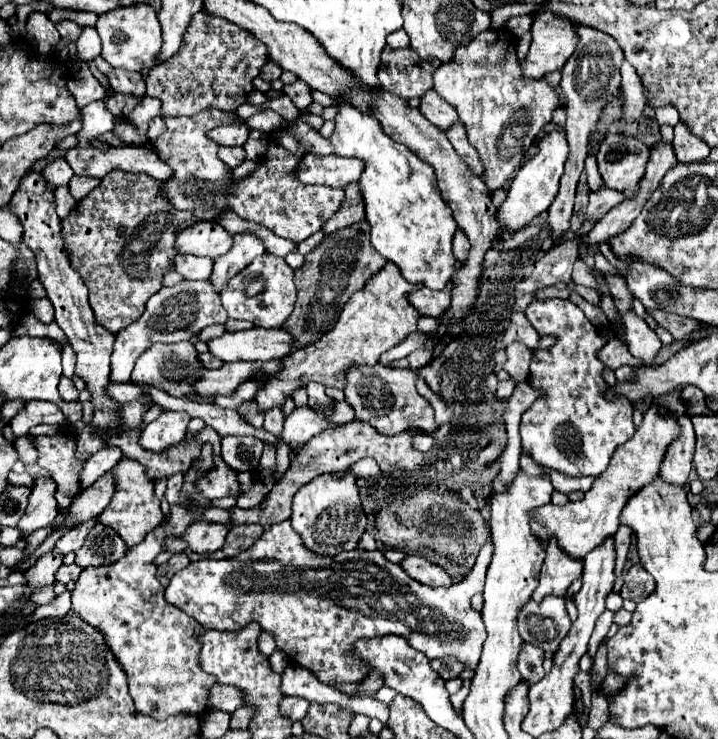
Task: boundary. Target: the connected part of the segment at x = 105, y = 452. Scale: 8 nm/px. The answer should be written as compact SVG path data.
M103 447L97 451L81 469L81 491L85 491L85 487L91 487L103 473L113 469L121 457L121 449L117 447Z

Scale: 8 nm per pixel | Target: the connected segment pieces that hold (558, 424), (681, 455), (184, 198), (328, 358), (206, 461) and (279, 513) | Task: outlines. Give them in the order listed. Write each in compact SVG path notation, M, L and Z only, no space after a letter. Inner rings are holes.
M535 299L527 309L525 309L527 319L535 327L535 331L545 337L553 335L557 337L557 345L549 349L539 349L533 353L531 361L531 375L529 375L529 385L543 389L545 397L537 399L533 407L523 415L521 419L521 441L523 441L523 451L529 453L539 465L561 471L571 477L583 477L583 475L601 475L615 449L629 441L635 433L633 427L633 403L625 401L625 397L609 399L605 395L605 381L601 377L605 365L597 359L597 351L605 345L605 339L601 333L591 325L591 321L585 317L585 313L573 305L569 299Z
M679 415L677 423L681 425L679 437L669 445L665 459L661 463L661 477L667 483L685 485L689 471L693 467L693 451L695 451L695 431L691 419L687 415Z
M217 109L201 111L201 113L195 115L195 117L163 117L163 119L165 119L165 123L167 123L167 131L165 131L157 141L153 141L153 145L157 147L161 161L165 161L165 163L175 171L175 177L161 183L161 193L165 193L165 195L169 197L169 201L173 203L175 209L193 211L193 215L195 215L199 221L215 221L215 217L217 217L223 209L227 209L227 195L229 195L229 189L231 189L231 185L233 185L233 179L231 179L231 169L217 157L219 145L207 137L207 131L213 129L213 127L217 127L217 125L241 123L241 121L239 121L233 113L223 113L223 111L217 111Z
M387 263L381 273L377 273L361 291L353 293L353 297L345 303L343 313L339 315L335 327L327 331L317 343L311 343L293 355L283 359L283 367L277 373L255 371L253 379L261 381L261 389L255 395L257 409L267 413L275 407L283 409L285 401L293 395L293 391L305 387L309 381L317 381L325 387L345 387L345 373L351 365L377 365L381 353L389 351L397 343L401 343L409 333L417 331L417 319L421 317L417 309L405 299L405 293L419 289L421 285L407 283L397 265Z
M203 445L201 455L193 461L193 469L185 473L181 489L185 499L195 503L195 507L171 505L163 523L147 533L139 545L131 547L123 559L113 565L85 567L71 591L71 613L77 613L85 623L105 633L105 643L127 673L129 695L137 711L159 721L177 713L203 715L207 711L209 689L217 683L217 677L205 673L199 665L199 635L205 633L205 629L187 613L165 601L165 587L155 575L155 559L165 551L165 541L169 537L181 539L185 529L201 521L205 509L211 507L211 501L205 501L193 485L193 481L197 481L201 473L209 473L209 469L213 469L213 451L211 445Z
M351 421L347 425L341 425L335 431L321 431L317 437L309 439L303 449L291 459L289 469L285 471L285 475L275 483L275 487L269 491L269 495L265 497L265 501L253 509L239 509L233 507L229 513L229 523L231 527L235 525L251 525L251 523L259 523L259 525L275 525L281 521L289 519L291 513L291 499L293 495L311 479L315 479L317 475L325 473L325 471L341 471L351 467L353 463L357 463L363 457L373 457L381 471L395 471L395 469L417 469L423 461L423 453L413 451L411 449L411 441L415 437L415 429L409 429L405 433L387 437L387 435L377 435L375 429L367 423L361 421Z

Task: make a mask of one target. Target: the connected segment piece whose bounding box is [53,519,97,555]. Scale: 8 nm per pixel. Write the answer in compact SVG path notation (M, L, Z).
M91 519L91 521L83 521L81 525L75 525L63 539L59 539L57 541L57 545L55 545L55 553L69 553L69 551L77 551L83 543L85 543L85 537L87 537L87 533L89 533L89 529L93 527L97 523L97 519Z

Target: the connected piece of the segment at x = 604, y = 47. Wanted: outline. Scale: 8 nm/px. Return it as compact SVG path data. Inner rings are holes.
M579 25L577 33L579 33L579 45L577 45L575 53L567 59L567 65L561 69L563 79L559 83L561 91L565 95L565 107L567 107L565 129L567 129L567 141L569 141L571 151L569 151L569 159L565 163L565 173L561 177L559 193L549 207L547 223L551 227L551 239L555 245L563 243L563 235L569 231L575 187L579 183L579 175L583 173L585 157L589 153L589 137L601 117L605 103L613 97L613 93L617 93L617 87L621 85L619 67L623 61L623 53L621 53L621 47L617 45L617 41L613 41L613 37L609 37L607 33L601 33L601 31L597 31L593 27L585 27L585 25Z

